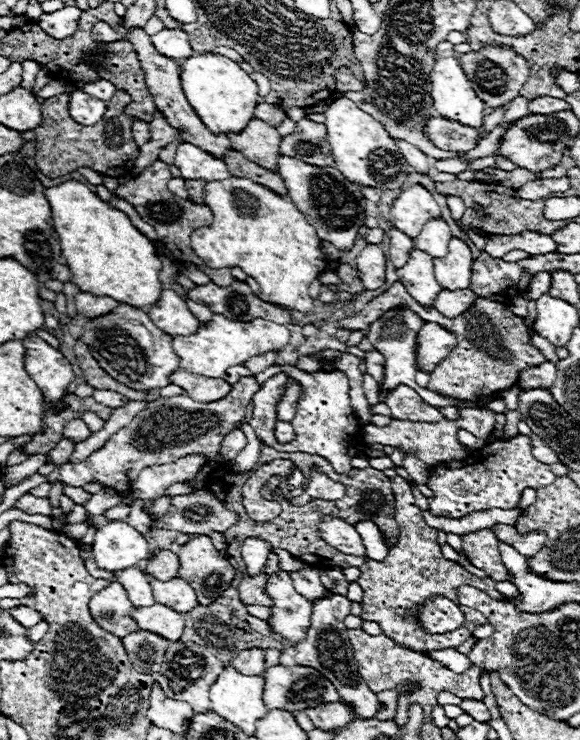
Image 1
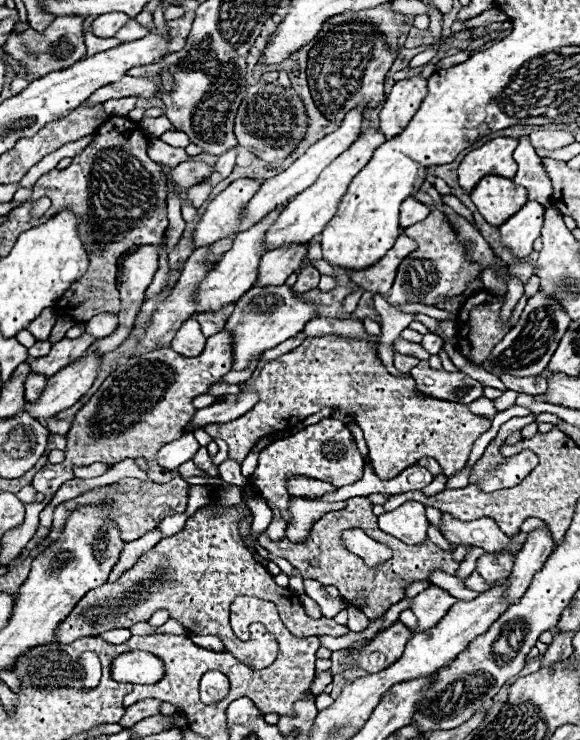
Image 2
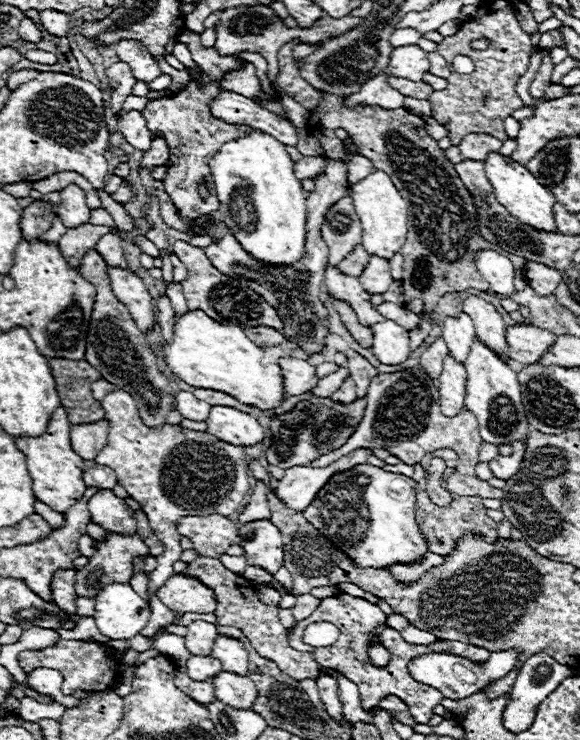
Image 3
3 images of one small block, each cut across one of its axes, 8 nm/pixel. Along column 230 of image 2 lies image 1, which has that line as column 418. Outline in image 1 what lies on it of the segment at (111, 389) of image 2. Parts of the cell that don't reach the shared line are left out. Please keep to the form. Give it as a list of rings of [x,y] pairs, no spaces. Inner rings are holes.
[[[426,322],[418,332],[418,352],[416,362],[424,372],[432,372],[434,366],[446,358],[456,346],[456,336],[436,322]]]

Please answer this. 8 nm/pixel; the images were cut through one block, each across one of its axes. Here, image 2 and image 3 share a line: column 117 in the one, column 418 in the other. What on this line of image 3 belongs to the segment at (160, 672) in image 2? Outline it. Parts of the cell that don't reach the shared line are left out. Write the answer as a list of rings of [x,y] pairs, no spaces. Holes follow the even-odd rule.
[[[492,652],[484,664],[476,664],[468,658],[452,656],[452,654],[424,654],[424,656],[418,656],[416,660],[412,660],[408,668],[410,668],[410,674],[418,682],[424,682],[424,684],[440,690],[444,698],[462,700],[462,698],[468,698],[468,696],[480,692],[492,680],[498,680],[504,674],[508,674],[512,670],[512,666],[514,666],[512,652]]]

